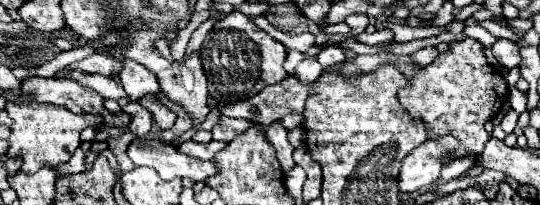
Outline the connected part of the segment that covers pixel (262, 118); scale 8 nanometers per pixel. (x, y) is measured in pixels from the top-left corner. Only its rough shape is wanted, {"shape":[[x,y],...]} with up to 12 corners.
{"shape":[[291,76],[245,102],[219,110],[229,118],[277,122],[303,112],[311,84]]}

